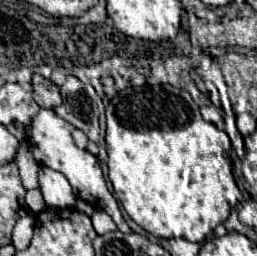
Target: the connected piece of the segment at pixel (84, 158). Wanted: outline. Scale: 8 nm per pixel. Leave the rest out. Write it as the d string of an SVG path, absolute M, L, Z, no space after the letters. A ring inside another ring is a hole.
M40 110L36 116L34 116L34 122L30 126L30 138L28 138L28 144L34 152L34 158L40 166L50 166L58 172L62 172L68 182L72 184L76 196L84 202L90 202L94 208L100 208L104 212L108 212L112 216L112 220L116 222L118 230L128 234L130 228L126 224L126 220L122 218L122 212L114 200L114 196L110 194L108 186L106 186L106 180L104 180L104 174L102 174L102 168L98 164L98 158L92 156L88 150L80 150L74 140L72 140L72 124L68 124L64 118L56 116L54 110Z

